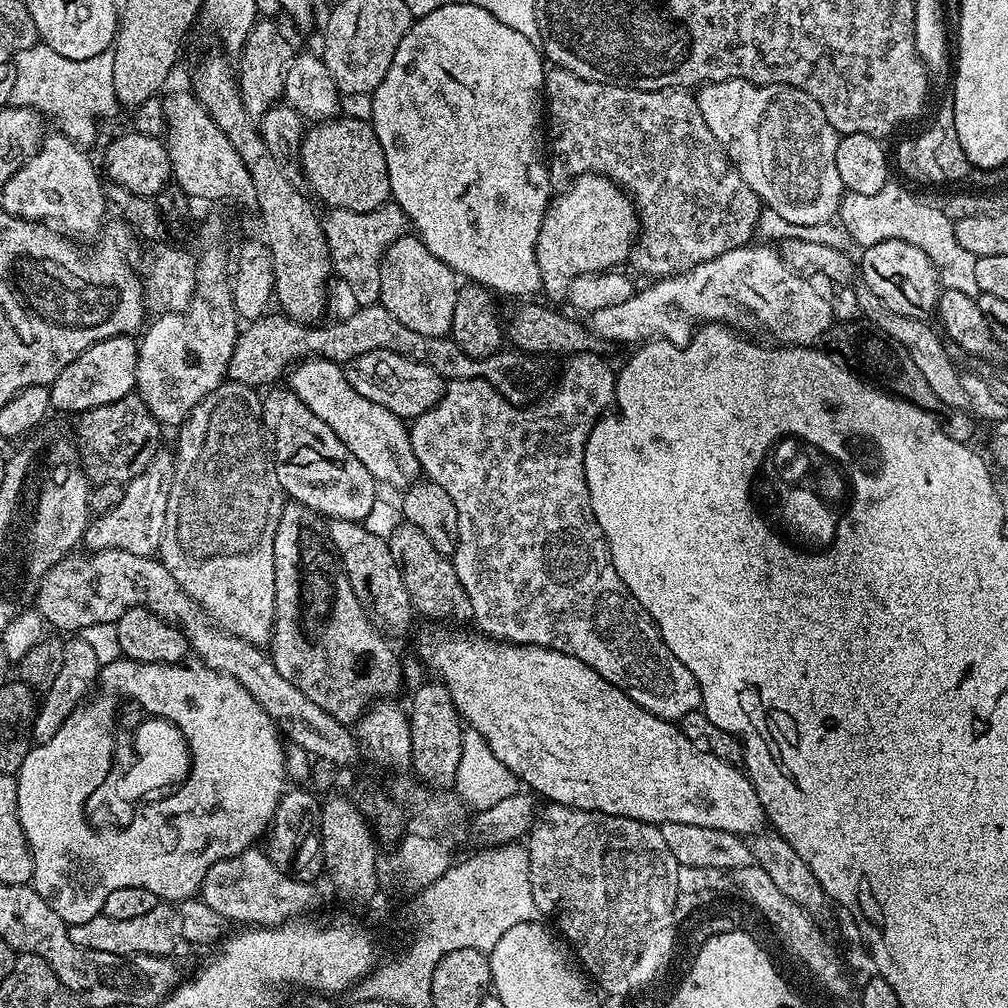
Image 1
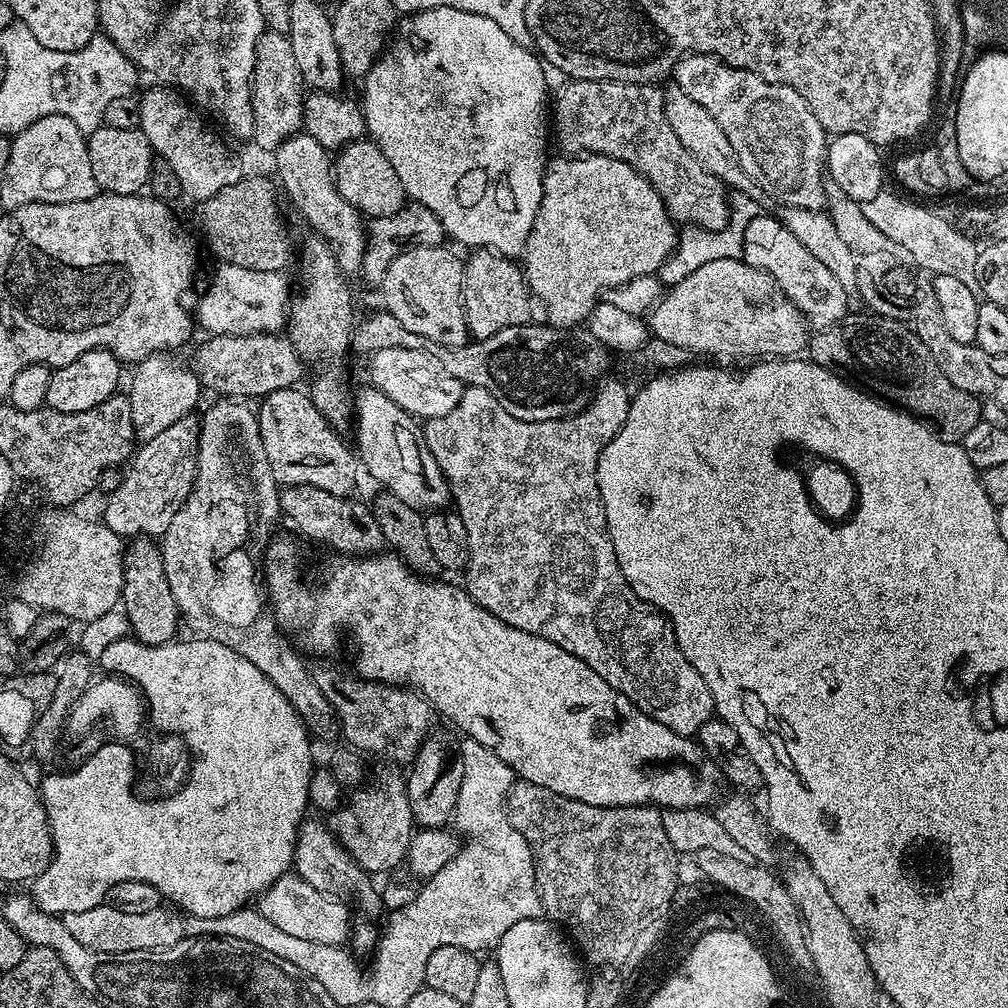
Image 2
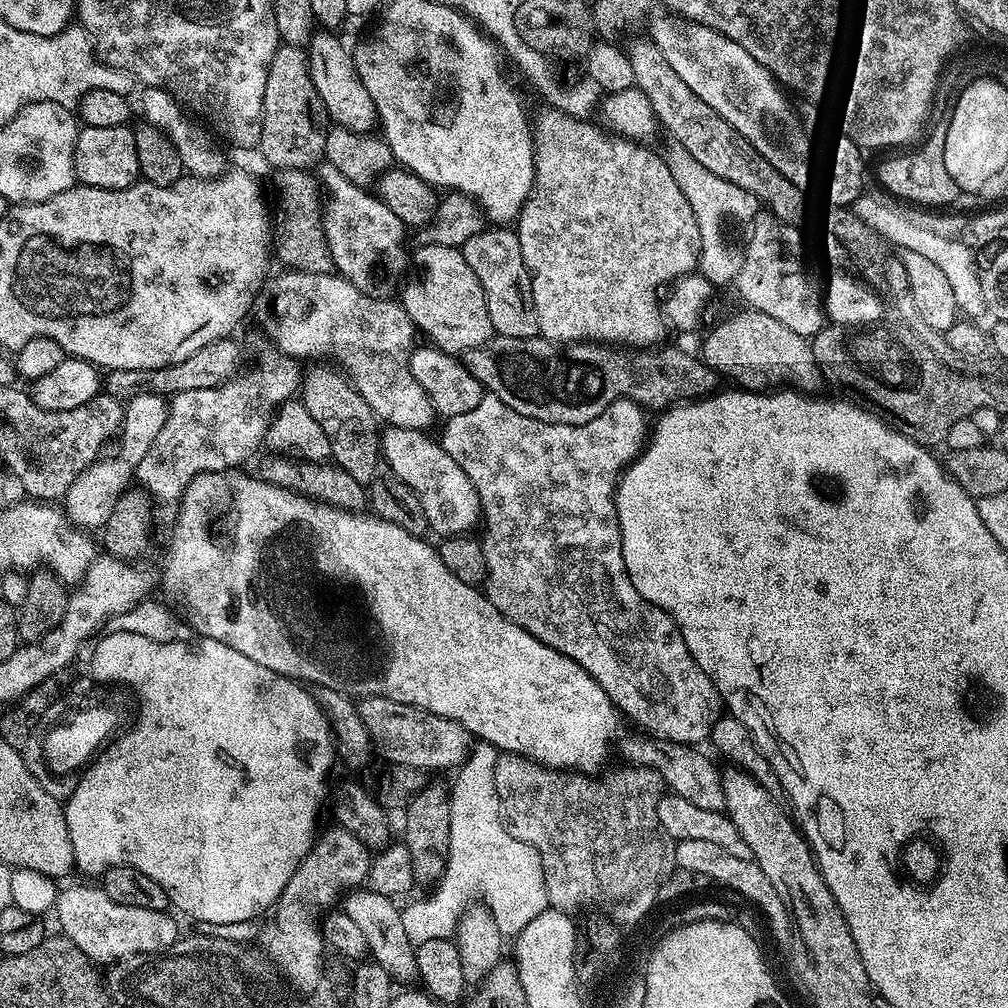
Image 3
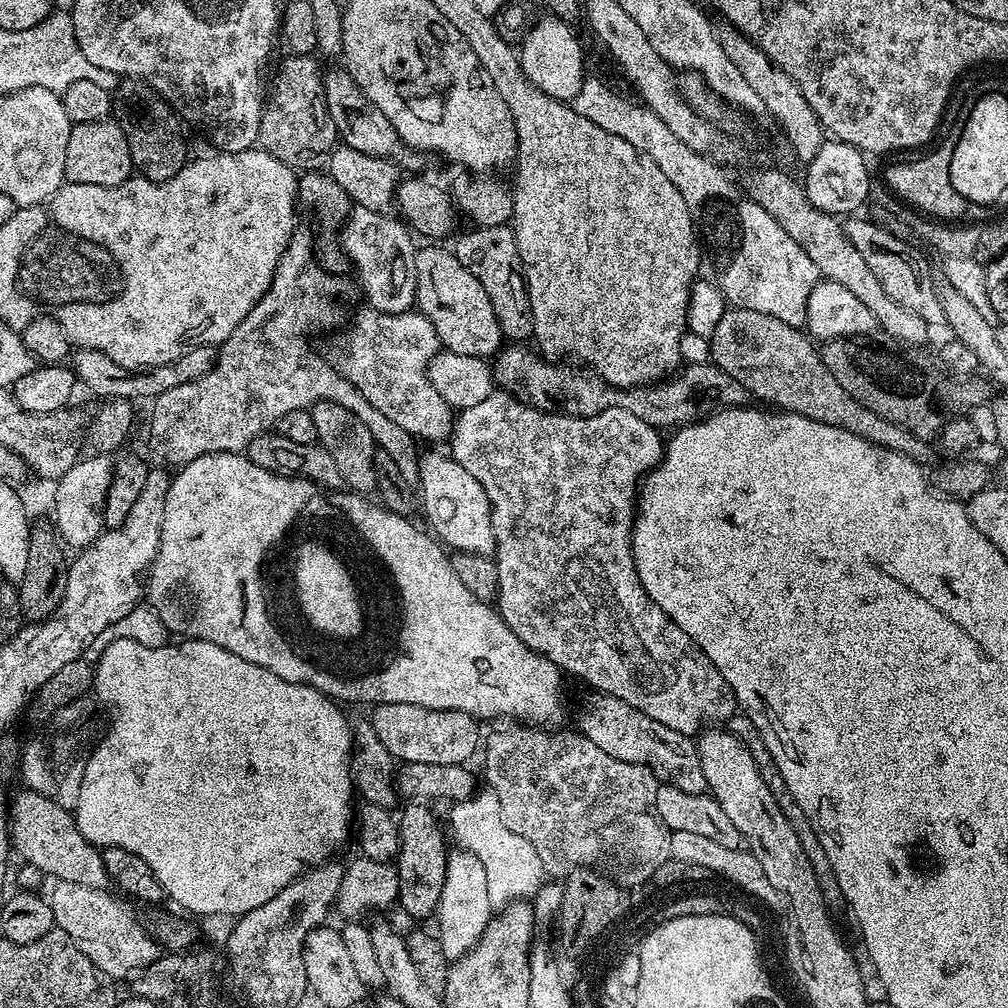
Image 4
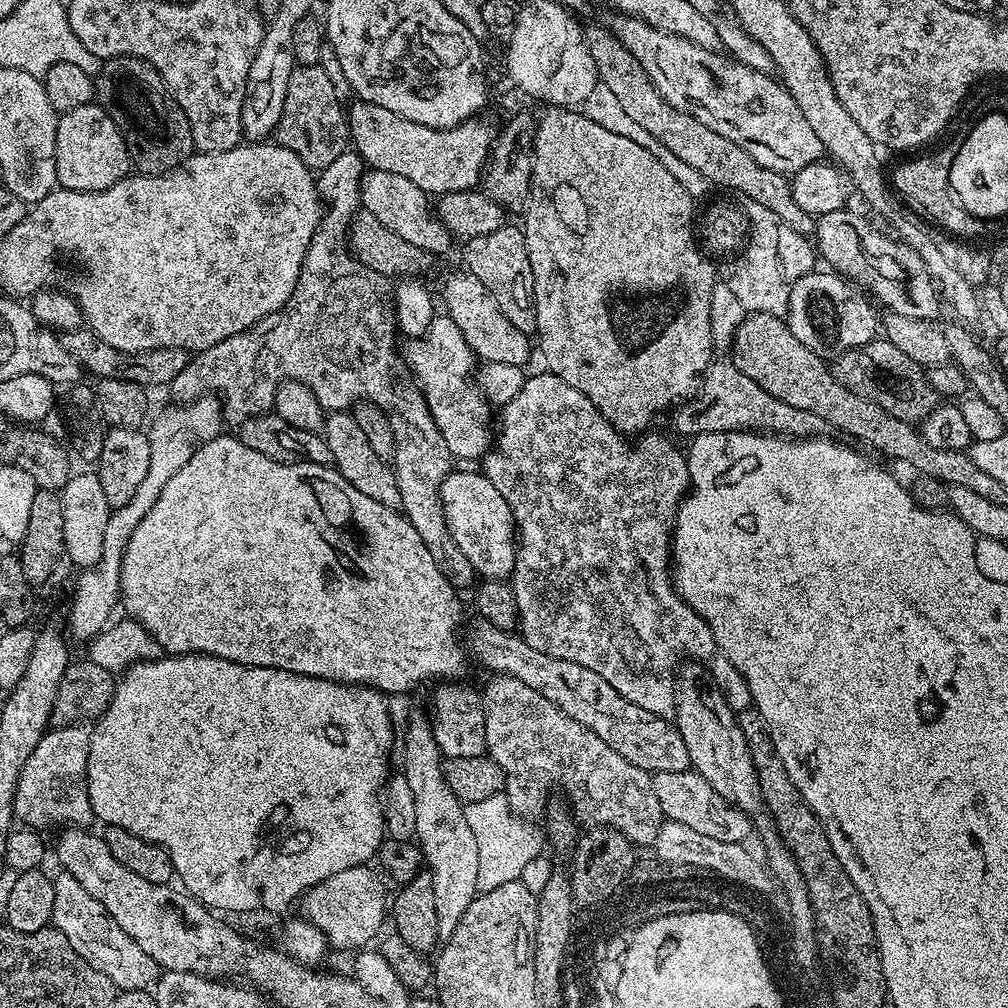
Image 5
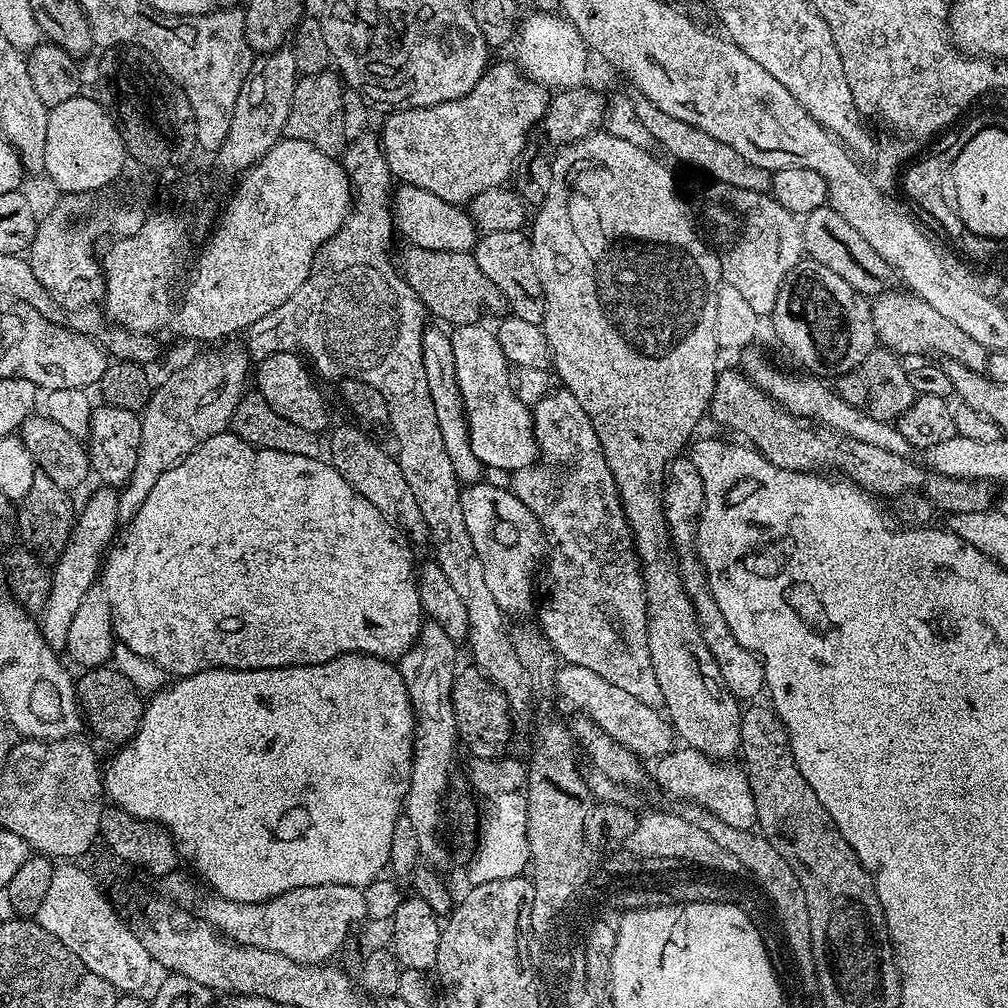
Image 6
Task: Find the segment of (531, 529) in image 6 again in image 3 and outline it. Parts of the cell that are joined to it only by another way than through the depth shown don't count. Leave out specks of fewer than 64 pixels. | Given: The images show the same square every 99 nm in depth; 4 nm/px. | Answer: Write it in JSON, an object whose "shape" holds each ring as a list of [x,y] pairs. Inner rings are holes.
{"shape":[[[385,427],[380,437],[380,451],[382,453],[383,463],[388,464],[387,471],[398,477],[402,482],[406,482],[406,486],[410,486],[410,490],[414,490],[414,494],[422,502],[422,510],[428,519],[429,529],[434,533],[440,532],[441,537],[459,536],[468,534],[473,531],[472,527],[477,527],[478,521],[481,519],[481,510],[478,494],[475,492],[474,484],[470,482],[470,478],[453,458],[450,458],[446,450],[440,442],[434,441],[428,437],[427,431],[418,429],[402,429],[395,427]]]}

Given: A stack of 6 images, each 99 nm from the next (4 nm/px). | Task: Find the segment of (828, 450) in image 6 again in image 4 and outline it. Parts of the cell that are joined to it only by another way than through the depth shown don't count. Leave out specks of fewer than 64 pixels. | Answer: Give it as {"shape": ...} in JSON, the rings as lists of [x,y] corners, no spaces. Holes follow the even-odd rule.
{"shape":[[[524,346],[501,347],[491,361],[492,375],[495,383],[509,396],[515,397],[524,405],[539,408],[541,412],[553,411],[552,400],[565,416],[594,416],[611,407],[622,407],[635,417],[642,418],[646,426],[657,430],[675,430],[684,428],[687,424],[696,424],[724,408],[745,407],[750,400],[746,387],[713,362],[685,363],[664,381],[638,388],[616,388],[607,384],[590,367],[577,366],[572,362],[553,362],[532,352],[527,352]]]}

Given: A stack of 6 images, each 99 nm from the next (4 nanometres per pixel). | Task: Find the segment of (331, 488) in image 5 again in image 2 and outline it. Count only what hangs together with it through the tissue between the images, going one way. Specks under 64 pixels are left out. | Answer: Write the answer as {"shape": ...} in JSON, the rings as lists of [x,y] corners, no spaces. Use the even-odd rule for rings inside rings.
{"shape":[[[284,536],[267,545],[264,558],[266,580],[266,596],[270,601],[270,615],[276,621],[277,628],[284,636],[294,641],[297,649],[303,650],[309,657],[329,656],[329,661],[345,660],[351,671],[361,680],[373,680],[379,684],[394,684],[403,686],[411,691],[419,692],[437,713],[440,712],[456,728],[461,728],[467,739],[486,746],[486,750],[494,750],[506,766],[510,766],[519,779],[534,782],[538,786],[546,786],[554,794],[564,796],[568,800],[586,802],[590,806],[603,808],[625,808],[635,804],[655,806],[661,810],[665,808],[704,808],[717,799],[716,791],[722,785],[722,777],[716,763],[701,750],[695,739],[678,734],[662,722],[650,718],[638,706],[634,706],[610,682],[606,682],[582,658],[562,650],[562,646],[554,646],[547,638],[538,638],[534,634],[526,634],[526,630],[518,630],[506,622],[502,622],[490,610],[478,606],[474,598],[463,587],[455,588],[452,584],[443,584],[436,578],[425,578],[417,574],[395,554],[369,554],[366,556],[350,556],[347,554],[336,558],[336,561],[321,574],[320,580],[307,580],[304,568],[300,565],[300,552],[290,537]]]}

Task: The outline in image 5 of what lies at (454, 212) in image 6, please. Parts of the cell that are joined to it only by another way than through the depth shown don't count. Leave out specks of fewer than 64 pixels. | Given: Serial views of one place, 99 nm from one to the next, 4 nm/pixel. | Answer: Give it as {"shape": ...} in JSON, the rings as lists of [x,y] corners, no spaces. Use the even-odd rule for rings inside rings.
{"shape":[[[377,168],[365,171],[360,179],[360,203],[366,210],[378,218],[378,222],[387,229],[392,230],[403,241],[410,242],[418,250],[435,254],[444,252],[454,243],[452,233],[442,226],[430,207],[429,193],[422,191],[410,178],[402,178],[402,174],[390,174],[386,170]],[[429,200],[429,204],[428,204]]]}

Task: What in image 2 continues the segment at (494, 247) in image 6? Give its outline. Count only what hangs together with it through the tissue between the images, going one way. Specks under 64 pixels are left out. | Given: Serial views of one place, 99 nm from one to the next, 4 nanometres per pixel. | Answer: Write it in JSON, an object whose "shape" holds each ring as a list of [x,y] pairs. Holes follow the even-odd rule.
{"shape":[[[472,250],[467,255],[464,260],[464,317],[468,323],[469,337],[472,340],[485,340],[498,334],[498,330],[529,323],[533,319],[534,300],[521,265],[515,259],[501,256],[495,250]]]}

